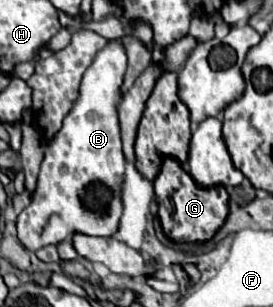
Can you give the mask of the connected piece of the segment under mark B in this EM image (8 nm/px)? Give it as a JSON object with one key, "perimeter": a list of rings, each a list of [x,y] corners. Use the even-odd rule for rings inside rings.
{"perimeter":[[[123,36],[109,40],[107,46],[97,52],[97,56],[93,58],[93,64],[87,68],[81,80],[79,98],[75,100],[71,112],[65,116],[61,130],[47,142],[45,158],[41,162],[37,188],[31,196],[31,204],[23,208],[23,212],[17,216],[17,238],[31,252],[37,252],[39,248],[49,244],[59,244],[73,234],[107,238],[107,236],[113,236],[119,228],[119,220],[123,214],[121,186],[125,178],[125,154],[123,154],[123,142],[121,142],[121,124],[119,124],[117,104],[121,100],[121,86],[123,86],[123,76],[127,70],[127,52],[121,40]]]}

